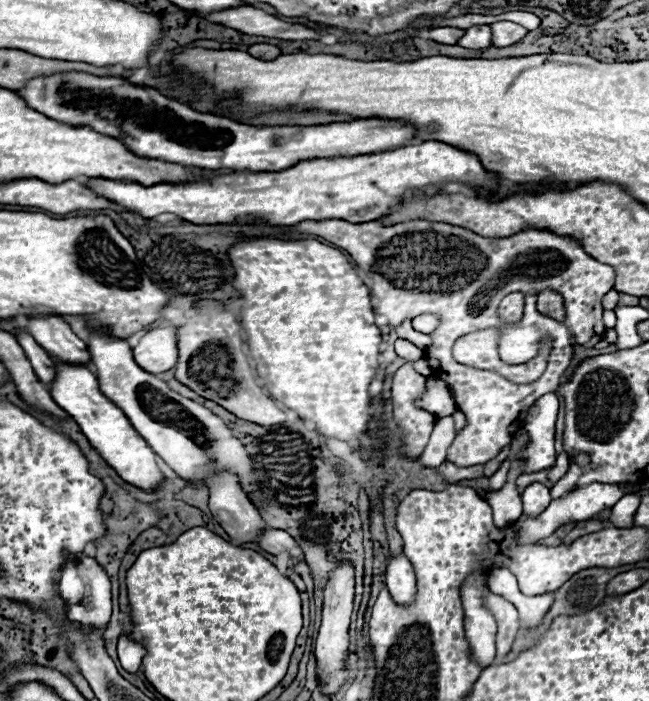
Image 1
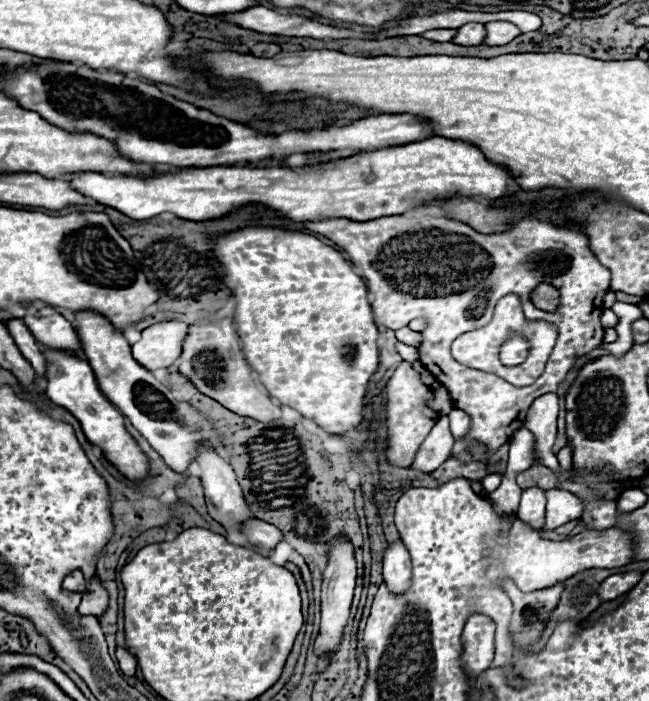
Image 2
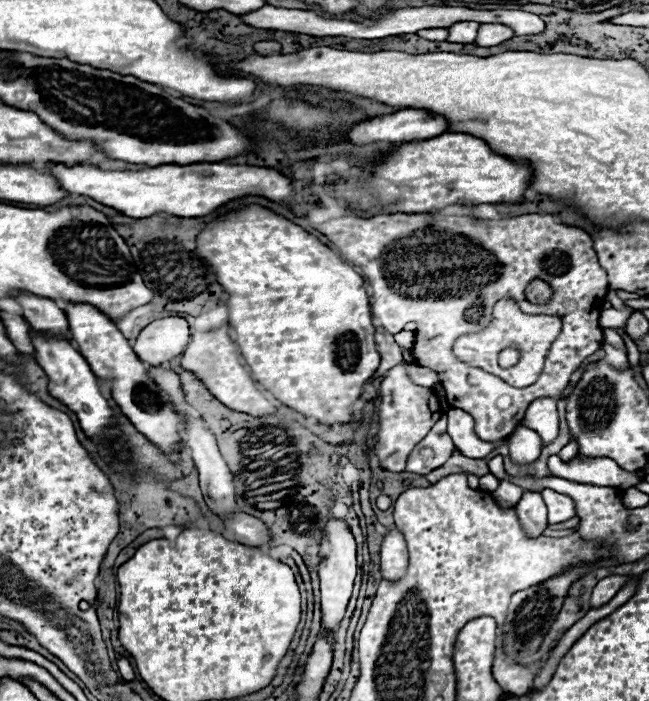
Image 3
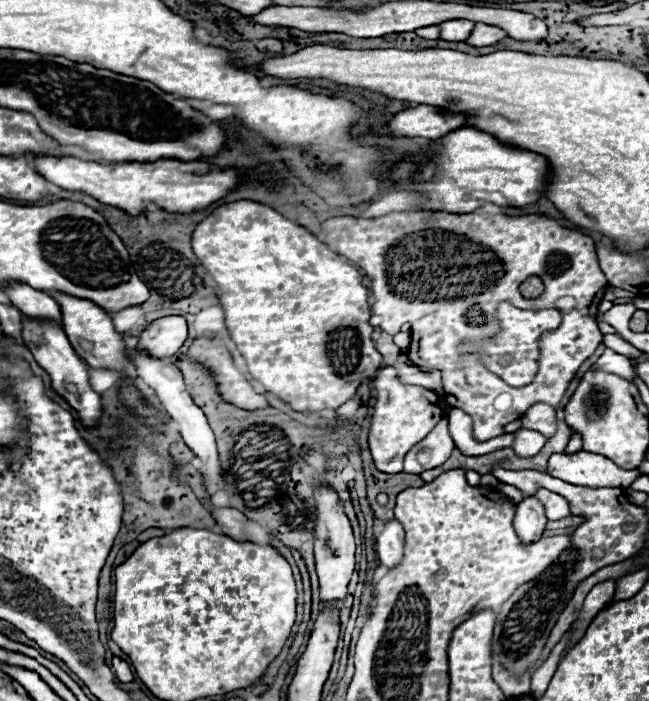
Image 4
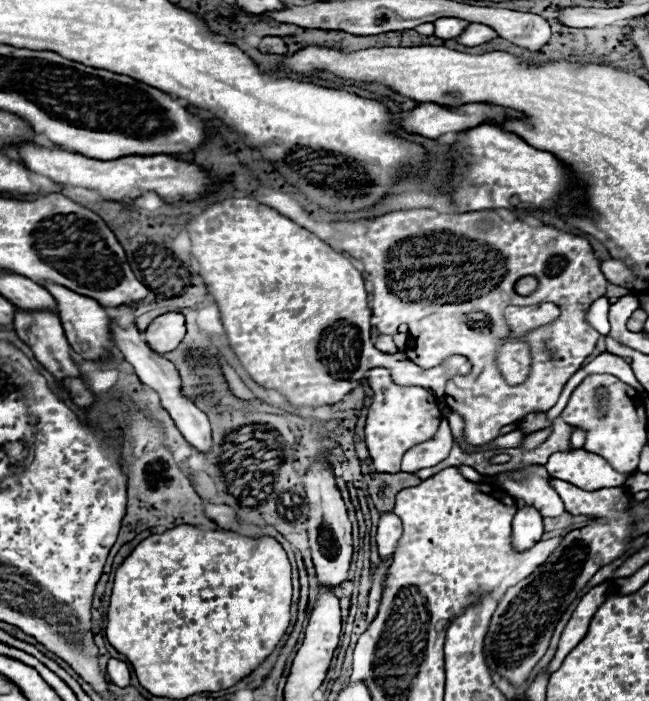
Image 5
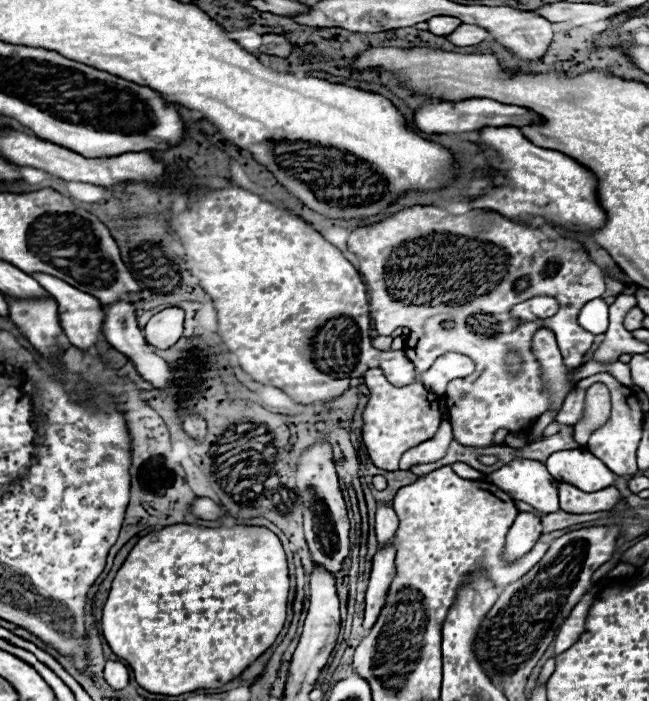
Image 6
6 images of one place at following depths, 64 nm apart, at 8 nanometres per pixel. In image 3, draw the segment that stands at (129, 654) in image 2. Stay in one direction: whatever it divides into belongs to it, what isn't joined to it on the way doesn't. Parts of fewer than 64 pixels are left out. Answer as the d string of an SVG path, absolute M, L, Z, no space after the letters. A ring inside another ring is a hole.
M116 654L116 658L118 658L118 670L120 670L122 678L124 680L132 680L134 678L134 668L132 668L130 660L126 656L122 656L122 654Z

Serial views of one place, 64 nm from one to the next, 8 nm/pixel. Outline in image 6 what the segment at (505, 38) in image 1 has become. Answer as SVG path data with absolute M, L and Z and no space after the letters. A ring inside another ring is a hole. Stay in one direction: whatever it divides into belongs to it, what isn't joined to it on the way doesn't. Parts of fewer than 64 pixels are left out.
M462 24L460 28L456 28L452 34L450 34L450 42L454 46L474 46L474 44L480 44L488 38L488 30L486 28L480 28L480 26L474 26L474 24Z

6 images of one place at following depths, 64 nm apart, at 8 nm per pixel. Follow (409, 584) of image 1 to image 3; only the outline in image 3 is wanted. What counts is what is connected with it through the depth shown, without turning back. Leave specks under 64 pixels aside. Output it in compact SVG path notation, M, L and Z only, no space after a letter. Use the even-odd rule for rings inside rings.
M392 530L384 536L380 556L382 556L382 576L386 580L396 582L406 574L408 550L406 550L406 542L398 530Z

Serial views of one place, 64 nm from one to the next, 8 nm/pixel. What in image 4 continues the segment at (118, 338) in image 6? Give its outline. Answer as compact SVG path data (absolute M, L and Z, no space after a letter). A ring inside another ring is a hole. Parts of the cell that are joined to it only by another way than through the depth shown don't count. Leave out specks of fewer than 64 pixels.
M132 350L132 362L136 366L138 378L142 378L146 384L150 384L156 390L156 394L162 400L162 406L166 408L168 416L180 426L180 434L182 434L186 446L202 460L200 472L202 472L202 480L204 480L206 492L208 494L216 494L216 492L224 490L226 482L224 482L224 474L222 474L222 468L220 468L220 458L218 458L218 448L216 448L216 442L214 442L214 434L210 434L212 428L208 426L204 412L192 402L190 394L186 392L186 386L184 386L180 370L174 364L168 364L166 360L152 360L150 356L146 356L140 350Z

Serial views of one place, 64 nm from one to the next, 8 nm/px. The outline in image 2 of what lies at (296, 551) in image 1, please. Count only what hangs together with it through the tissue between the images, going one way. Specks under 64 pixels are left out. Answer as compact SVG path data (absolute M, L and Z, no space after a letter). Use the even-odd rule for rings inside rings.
M250 520L244 526L242 532L248 536L248 542L250 544L260 546L260 548L266 548L266 550L274 550L284 540L284 534L276 526L266 524L262 520Z

